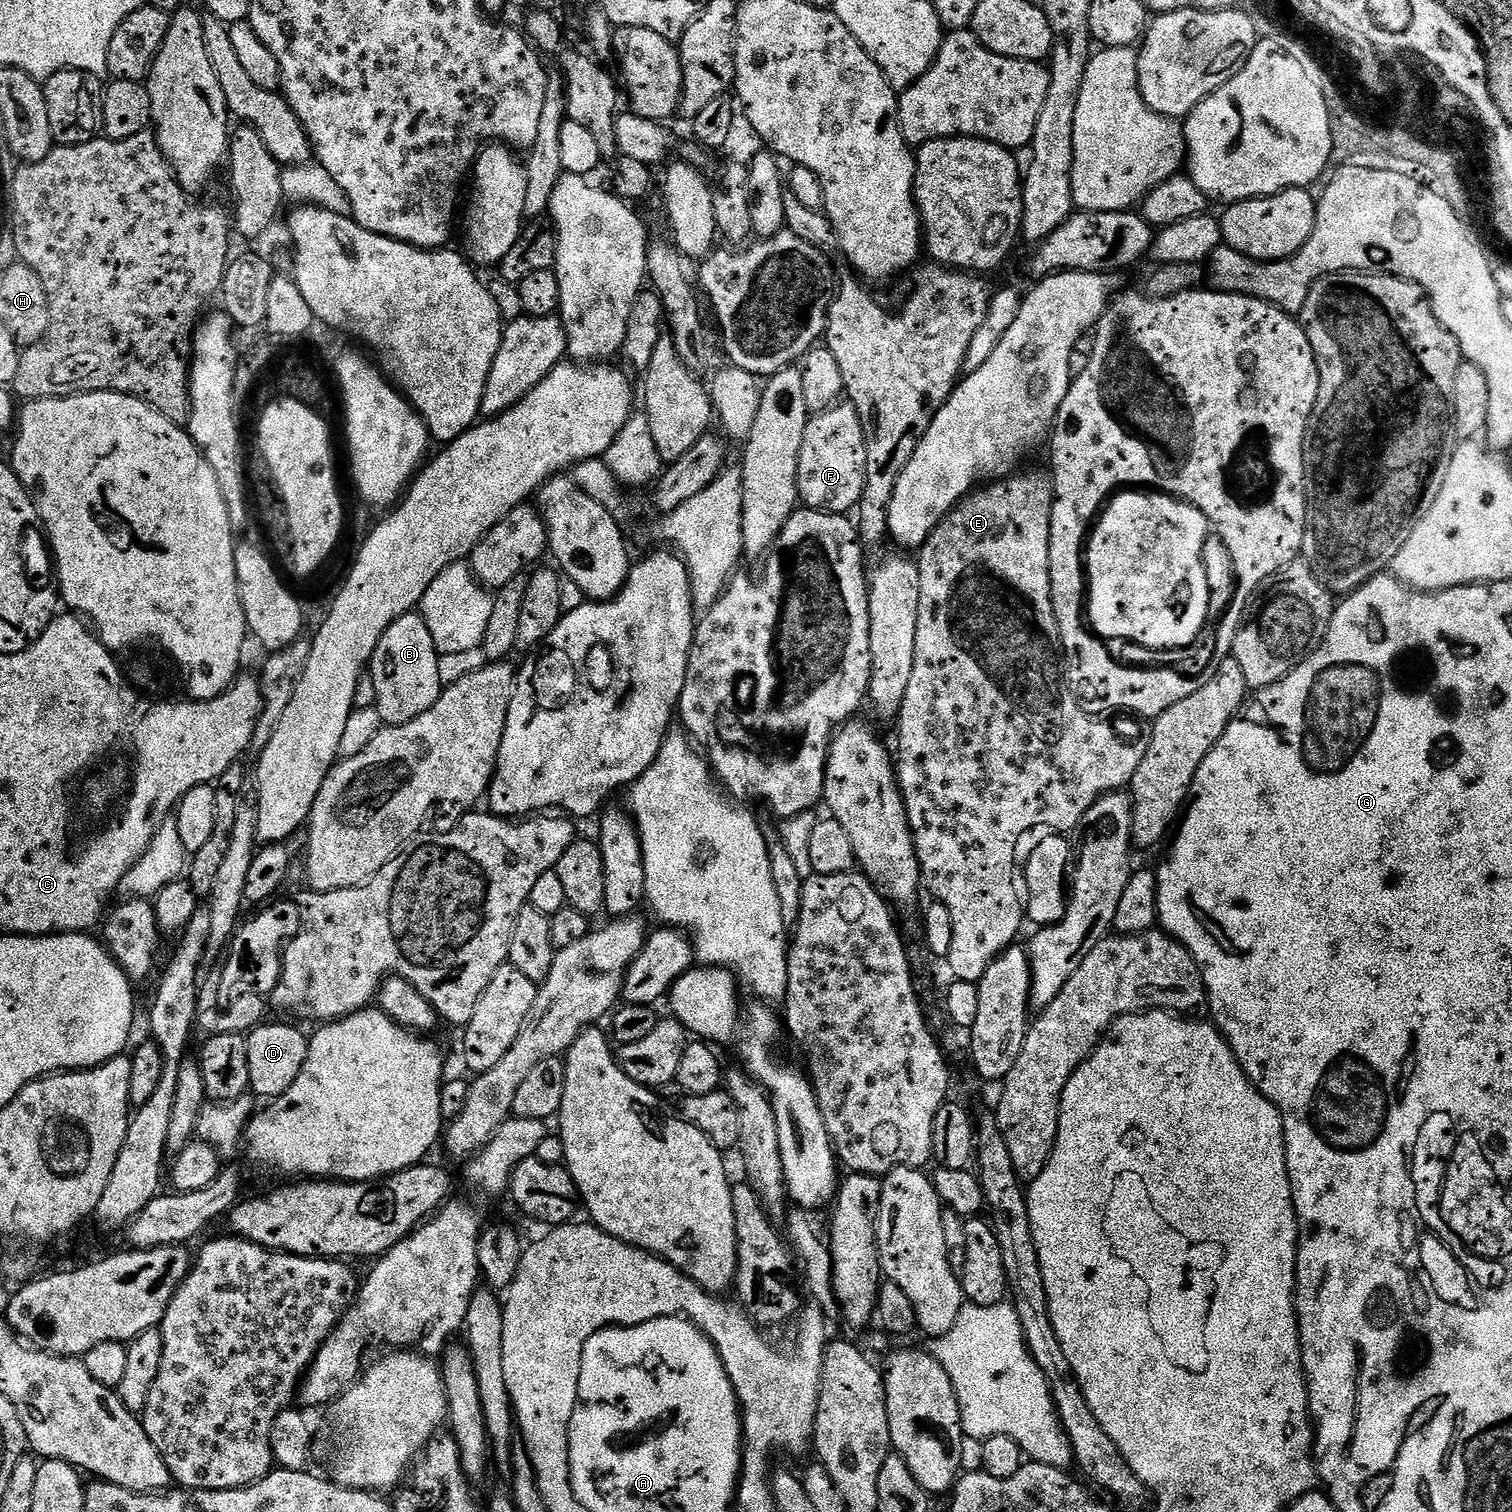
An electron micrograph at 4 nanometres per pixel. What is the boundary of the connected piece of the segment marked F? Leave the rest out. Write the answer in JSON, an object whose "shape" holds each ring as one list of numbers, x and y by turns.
{"shape":[[837,402,823,412,809,415,806,434,802,434,802,450,798,450,798,500,803,507,816,512,848,514,859,505,866,482,866,434,856,407]]}

